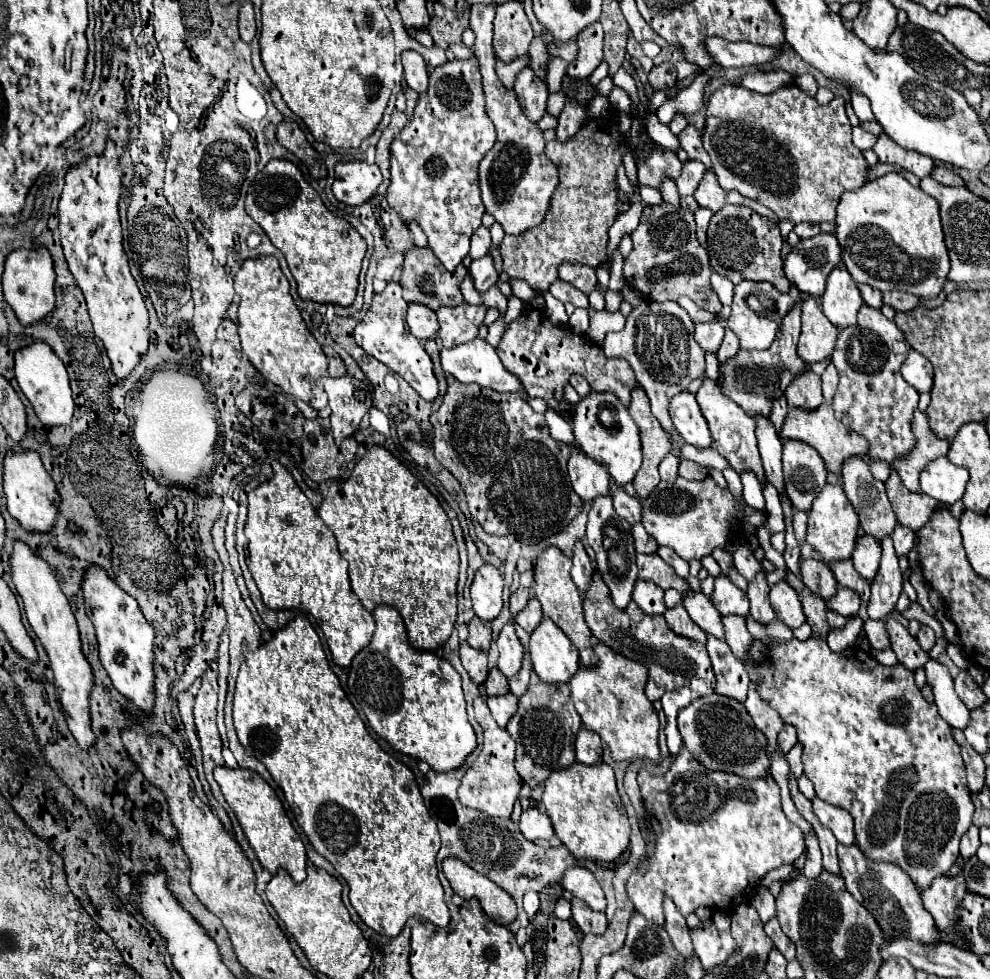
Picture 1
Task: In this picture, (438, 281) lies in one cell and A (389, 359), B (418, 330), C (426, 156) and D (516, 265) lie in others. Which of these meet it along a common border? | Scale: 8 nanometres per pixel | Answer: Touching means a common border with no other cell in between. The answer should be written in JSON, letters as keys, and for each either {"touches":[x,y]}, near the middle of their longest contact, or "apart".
{"A":{"touches":[402,293]},"B":{"touches":[424,305]},"C":{"touches":[441,262]},"D":"apart"}

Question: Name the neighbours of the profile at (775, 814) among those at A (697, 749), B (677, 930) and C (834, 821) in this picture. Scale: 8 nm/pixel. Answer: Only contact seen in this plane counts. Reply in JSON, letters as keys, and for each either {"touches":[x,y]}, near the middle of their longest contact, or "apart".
{"A":{"touches":[720,770]},"B":{"touches":[675,906]},"C":"apart"}

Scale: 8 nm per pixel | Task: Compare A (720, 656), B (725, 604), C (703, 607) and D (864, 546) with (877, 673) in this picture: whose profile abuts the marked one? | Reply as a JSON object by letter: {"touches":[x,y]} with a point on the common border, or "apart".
{"A":{"touches":[739,660]},"B":{"touches":[735,614]},"C":{"touches":[723,628]},"D":"apart"}

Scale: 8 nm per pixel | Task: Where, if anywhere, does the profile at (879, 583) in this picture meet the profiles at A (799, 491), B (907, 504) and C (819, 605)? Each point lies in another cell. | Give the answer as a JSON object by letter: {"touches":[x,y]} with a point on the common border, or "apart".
{"A":"apart","B":"apart","C":"apart"}

